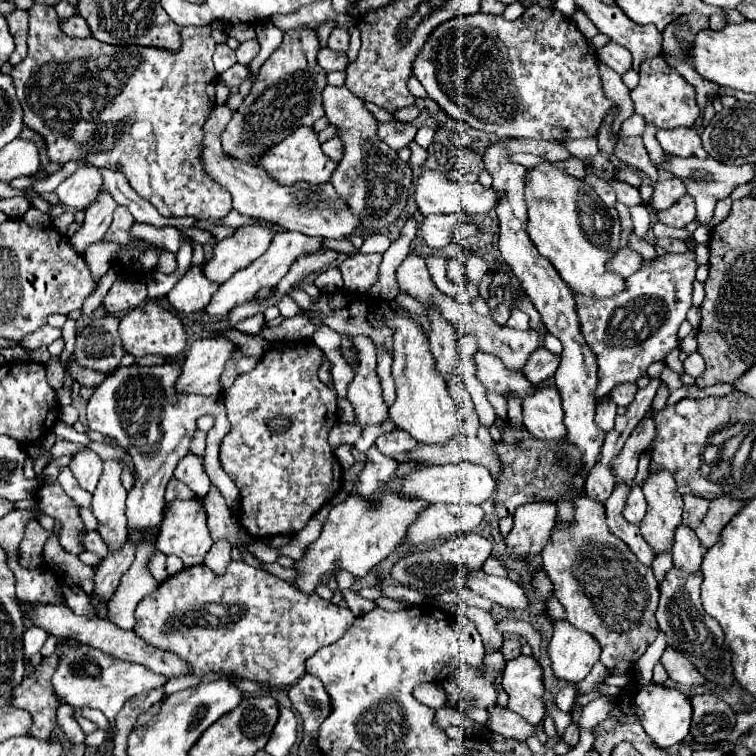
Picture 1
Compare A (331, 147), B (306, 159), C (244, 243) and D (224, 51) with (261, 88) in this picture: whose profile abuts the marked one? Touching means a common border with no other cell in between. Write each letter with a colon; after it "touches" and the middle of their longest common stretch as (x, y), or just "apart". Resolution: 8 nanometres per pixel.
A: apart
B: touches (280, 140)
C: apart
D: apart

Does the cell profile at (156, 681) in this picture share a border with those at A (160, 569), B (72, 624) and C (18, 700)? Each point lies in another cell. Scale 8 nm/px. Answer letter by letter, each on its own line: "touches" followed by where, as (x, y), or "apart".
A: apart
B: touches (121, 659)
C: touches (52, 676)

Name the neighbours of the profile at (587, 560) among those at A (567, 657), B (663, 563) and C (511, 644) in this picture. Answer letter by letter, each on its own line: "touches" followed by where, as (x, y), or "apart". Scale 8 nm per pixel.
A: touches (587, 634)
B: touches (654, 575)
C: apart

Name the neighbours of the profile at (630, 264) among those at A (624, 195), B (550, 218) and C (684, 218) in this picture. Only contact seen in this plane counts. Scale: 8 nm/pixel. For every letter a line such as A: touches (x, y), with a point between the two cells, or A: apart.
A: apart
B: touches (611, 269)
C: apart

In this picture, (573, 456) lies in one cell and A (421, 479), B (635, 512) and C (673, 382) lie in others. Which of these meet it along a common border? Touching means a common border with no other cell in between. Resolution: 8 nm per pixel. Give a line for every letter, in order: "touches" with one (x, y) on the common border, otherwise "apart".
A: touches (496, 488)
B: apart
C: apart

